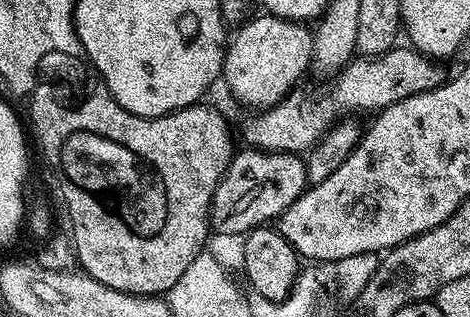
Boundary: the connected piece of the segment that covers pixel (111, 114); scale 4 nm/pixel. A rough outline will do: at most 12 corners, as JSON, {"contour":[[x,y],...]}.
{"contour":[[47,53],[32,129],[79,268],[167,294],[210,234],[232,129],[126,111]]}

